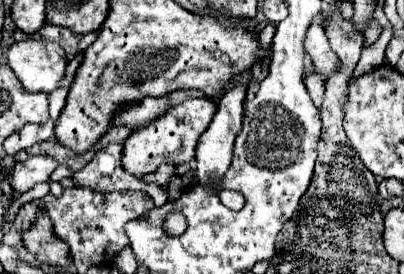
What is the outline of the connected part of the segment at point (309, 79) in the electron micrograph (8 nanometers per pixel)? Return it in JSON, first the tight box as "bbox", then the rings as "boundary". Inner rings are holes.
{"bbox":[304,72,324,106],"boundary":[[[310,72],[306,78],[304,78],[304,84],[308,88],[308,94],[312,98],[312,102],[316,106],[322,106],[322,100],[324,100],[324,82],[322,82],[322,76],[316,74],[316,72]]]}

